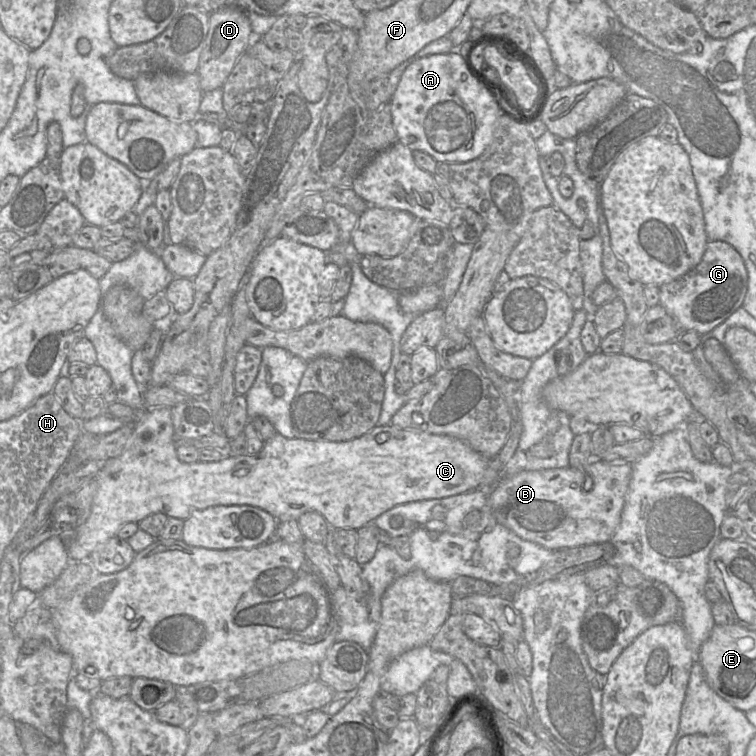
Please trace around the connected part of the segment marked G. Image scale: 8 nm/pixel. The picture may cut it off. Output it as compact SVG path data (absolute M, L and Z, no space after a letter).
M708 241L700 263L683 276L659 287L659 304L676 321L681 332L695 331L704 335L723 323L743 304L747 293L748 274L741 255L724 241Z

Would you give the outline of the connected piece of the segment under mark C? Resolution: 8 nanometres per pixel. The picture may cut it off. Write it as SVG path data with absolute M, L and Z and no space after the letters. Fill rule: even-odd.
M170 407L143 410L122 454L105 461L95 477L97 489L90 515L67 546L70 561L88 561L98 546L116 536L127 523L139 523L156 513L186 520L193 511L216 505L254 506L270 513L277 521L297 521L303 513L315 511L326 519L332 529L358 530L397 505L445 498L479 488L491 461L460 439L398 428L392 423L376 425L358 438L341 442L286 438L277 432L255 455L225 456L216 462L181 462L177 457L176 438ZM381 432L391 435L383 444L376 441L376 436Z

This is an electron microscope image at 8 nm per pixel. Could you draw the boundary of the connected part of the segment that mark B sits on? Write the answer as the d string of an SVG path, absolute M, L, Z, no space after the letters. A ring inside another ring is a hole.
M592 459L587 465L583 467L583 469L566 467L566 468L554 468L554 469L545 469L545 470L538 470L538 471L522 471L511 477L499 481L489 495L489 504L492 513L499 524L510 529L523 540L534 542L549 550L556 551L563 548L574 548L574 547L590 545L590 544L606 543L606 542L610 542L610 540L612 539L614 533L616 532L620 524L621 513L625 504L626 494L628 491L631 476L632 476L632 464L608 463L601 459ZM586 475L588 475L593 482L592 488L590 490L584 490L583 488L583 485L586 480Z

